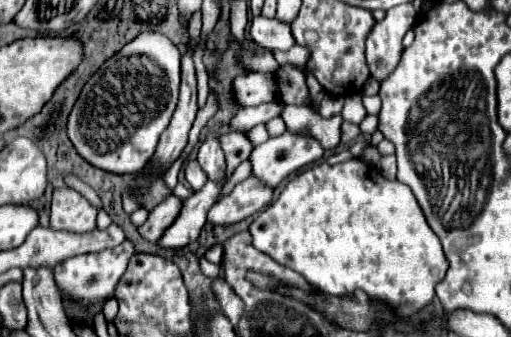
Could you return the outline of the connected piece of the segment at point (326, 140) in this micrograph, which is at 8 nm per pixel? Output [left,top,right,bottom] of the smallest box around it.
[280,104,340,148]

